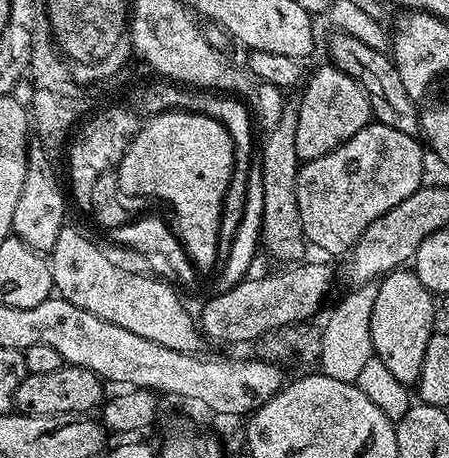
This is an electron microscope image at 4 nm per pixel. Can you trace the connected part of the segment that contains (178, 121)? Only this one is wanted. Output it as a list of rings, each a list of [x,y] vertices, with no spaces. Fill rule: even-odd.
[[[168,111],[152,117],[136,133],[117,166],[121,189],[132,199],[156,197],[175,212],[173,228],[196,270],[217,265],[217,239],[223,196],[235,165],[233,143],[211,117],[200,113]]]

